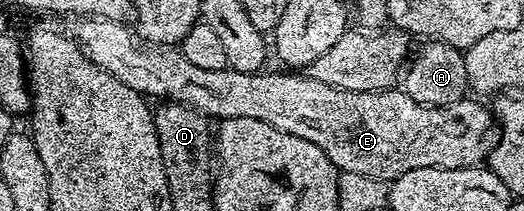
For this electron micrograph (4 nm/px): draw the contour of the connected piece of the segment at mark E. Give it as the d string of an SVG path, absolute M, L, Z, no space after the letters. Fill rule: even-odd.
M88 16L77 21L78 33L76 39L78 47L92 62L96 62L96 66L100 66L100 70L108 70L108 74L112 74L112 78L116 78L120 82L124 82L124 86L128 86L132 90L142 93L147 98L153 96L166 96L167 101L177 102L179 104L187 104L189 108L194 108L197 112L201 112L207 118L215 118L219 121L228 118L256 118L256 122L268 122L268 126L276 126L276 130L284 130L284 134L292 134L296 138L304 138L308 142L312 142L316 146L320 146L320 150L324 150L326 157L334 163L334 167L343 172L352 172L354 174L364 174L365 176L374 176L377 180L391 181L396 179L400 174L404 174L408 170L420 170L424 166L432 166L433 168L472 168L483 163L484 157L487 155L487 145L482 145L486 140L486 131L492 128L492 112L489 107L486 108L478 100L470 100L471 98L463 98L452 102L443 108L437 108L431 104L421 104L412 99L405 92L397 87L384 88L381 92L353 92L352 90L340 90L336 86L328 86L324 82L318 82L316 78L312 78L308 74L299 74L294 70L281 70L282 72L270 72L271 70L263 70L260 72L241 72L235 68L227 66L224 70L204 70L200 66L188 62L188 58L182 56L181 47L172 44L163 44L155 42L153 39L147 38L137 31L125 28L122 20L109 20L103 16Z

